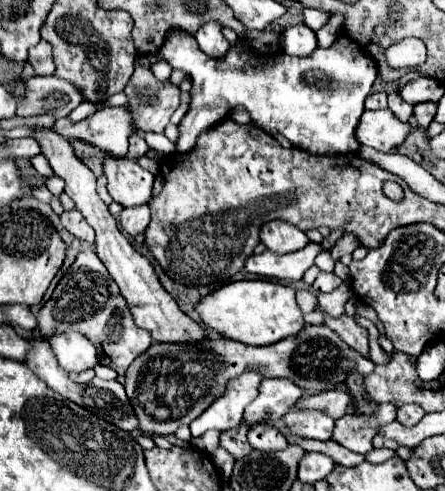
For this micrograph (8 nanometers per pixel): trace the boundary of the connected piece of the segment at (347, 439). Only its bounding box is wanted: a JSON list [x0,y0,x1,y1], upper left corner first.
[333,404,395,454]

